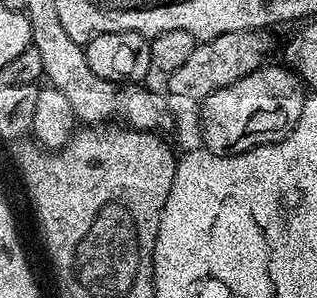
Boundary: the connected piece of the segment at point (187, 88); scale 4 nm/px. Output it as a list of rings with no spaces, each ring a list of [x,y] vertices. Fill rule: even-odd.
[[[267,29],[239,30],[197,41],[194,52],[190,52],[190,57],[186,59],[186,64],[182,64],[182,68],[178,68],[173,74],[167,75],[167,93],[203,100],[218,88],[226,88],[250,72],[259,70],[265,65],[267,58],[264,57],[272,46],[272,38],[268,34],[271,33]]]

